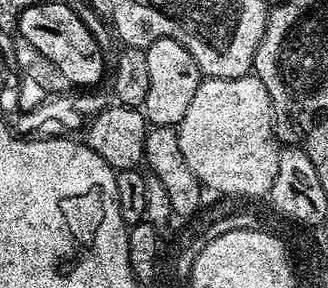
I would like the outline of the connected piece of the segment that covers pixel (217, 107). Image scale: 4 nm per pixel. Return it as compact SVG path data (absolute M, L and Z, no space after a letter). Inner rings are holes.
M254 75L222 79L210 77L201 80L198 95L190 103L190 111L178 126L182 155L194 171L201 186L217 189L220 193L237 193L240 197L260 197L271 194L274 175L278 171L280 149L276 145L276 133L272 130L274 110L266 87Z

